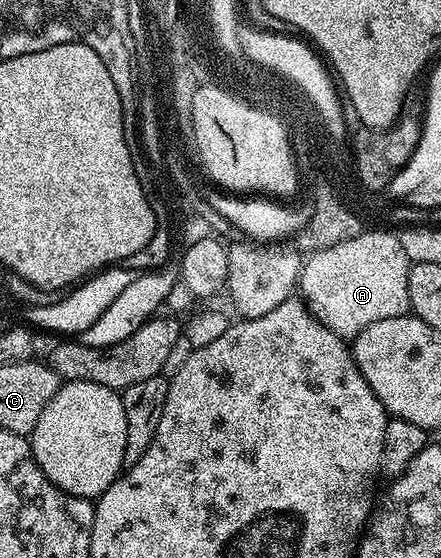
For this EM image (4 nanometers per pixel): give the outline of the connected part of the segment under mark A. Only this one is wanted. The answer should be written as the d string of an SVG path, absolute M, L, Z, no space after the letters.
M384 227L370 229L354 238L346 239L345 242L340 242L336 246L330 247L328 250L318 250L313 252L311 256L303 262L300 270L300 280L298 282L299 296L303 298L308 308L311 309L312 316L317 317L330 331L334 331L334 335L338 335L345 339L354 339L362 331L366 331L366 327L370 327L370 323L378 323L378 319L394 319L395 317L405 316L405 314L409 312L408 271L410 268L410 262L406 253L402 249L402 243L400 242L399 236L397 236L395 232L392 234L387 233L387 231L389 230Z

